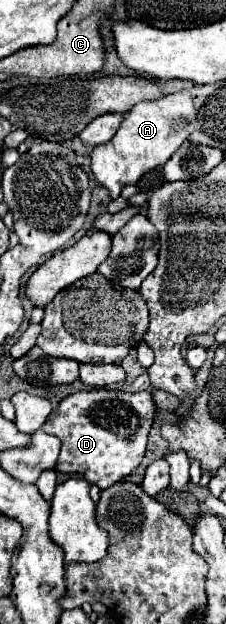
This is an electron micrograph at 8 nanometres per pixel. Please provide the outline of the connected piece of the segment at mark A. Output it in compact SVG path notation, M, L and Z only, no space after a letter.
M187 91L165 95L157 101L145 101L135 105L123 119L115 137L103 145L93 147L91 151L91 171L97 185L107 187L111 199L121 195L125 185L135 185L147 171L161 167L169 157L189 139L195 129L195 107Z

